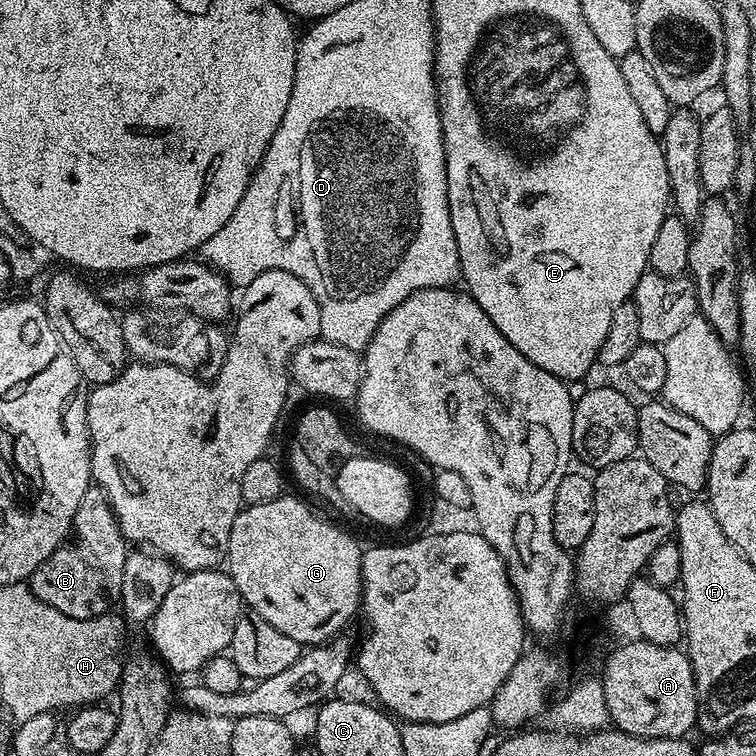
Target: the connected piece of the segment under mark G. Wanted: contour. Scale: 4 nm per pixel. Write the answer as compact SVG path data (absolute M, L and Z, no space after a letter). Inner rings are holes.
M285 494L270 502L262 502L261 504L249 504L241 507L240 513L234 518L234 526L230 526L230 542L228 543L228 555L226 557L226 571L232 577L234 586L238 586L238 594L241 601L251 611L258 613L262 618L266 618L266 622L270 622L270 626L274 626L274 630L282 630L282 634L287 634L289 638L294 638L294 642L298 642L302 646L319 646L327 644L348 624L348 619L352 615L359 613L362 608L362 566L360 558L362 548L356 545L356 540L348 532L343 532L340 528L335 528L332 524L327 524L324 520L319 520L302 501L299 495L291 496Z

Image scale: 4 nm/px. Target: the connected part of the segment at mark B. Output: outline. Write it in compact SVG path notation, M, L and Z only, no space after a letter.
M89 487L82 502L78 502L78 514L74 514L68 539L30 577L32 593L46 602L46 606L62 610L66 618L89 620L105 615L111 609L108 607L120 599L122 574L129 551L129 545L103 490Z

